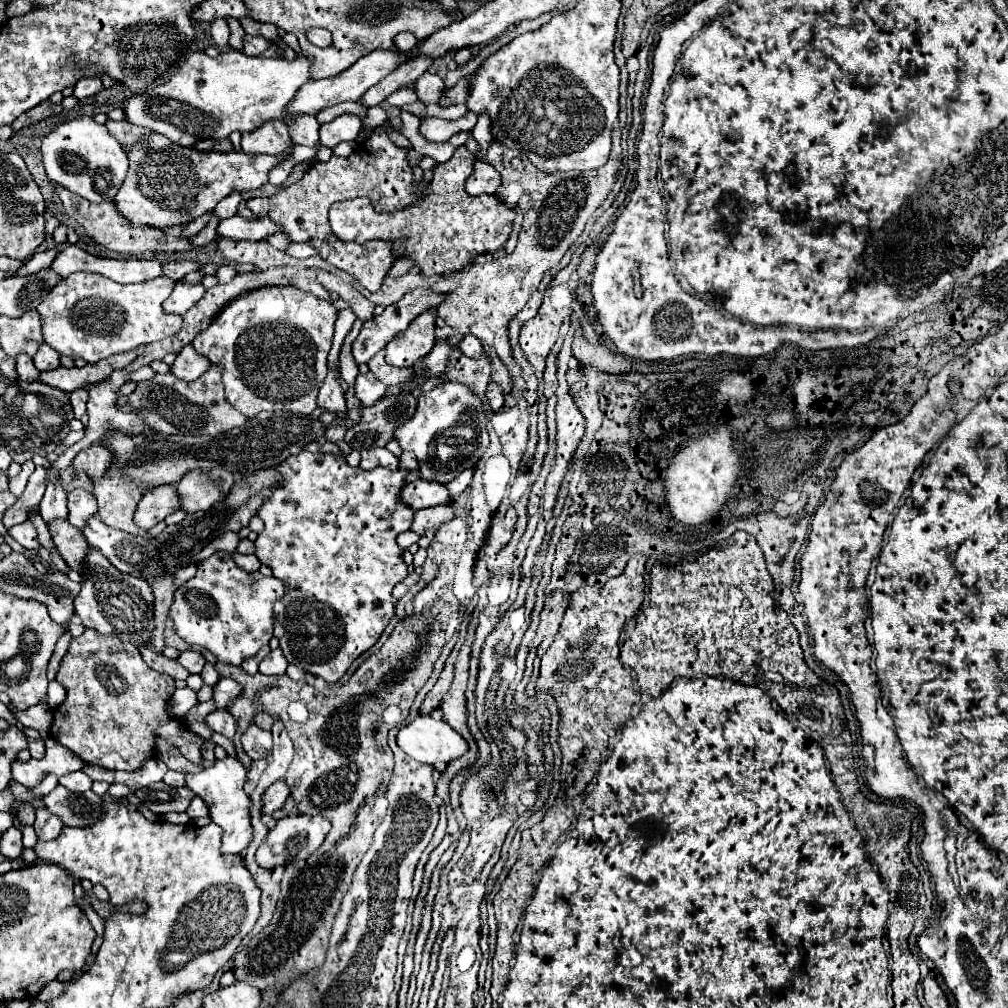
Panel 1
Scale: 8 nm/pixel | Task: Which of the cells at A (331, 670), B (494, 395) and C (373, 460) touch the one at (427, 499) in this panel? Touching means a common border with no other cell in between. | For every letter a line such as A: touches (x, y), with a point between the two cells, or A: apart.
A: touches (405, 500)
B: apart
C: apart

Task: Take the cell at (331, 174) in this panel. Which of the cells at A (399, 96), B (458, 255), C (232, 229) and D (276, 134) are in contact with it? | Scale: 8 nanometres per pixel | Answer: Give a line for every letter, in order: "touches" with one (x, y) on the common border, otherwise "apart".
A: apart
B: touches (376, 212)
C: touches (272, 220)
D: apart

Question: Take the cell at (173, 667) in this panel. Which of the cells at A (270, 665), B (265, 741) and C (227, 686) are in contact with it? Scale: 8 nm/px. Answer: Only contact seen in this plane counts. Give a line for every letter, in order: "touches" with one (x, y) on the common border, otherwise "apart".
A: apart
B: apart
C: apart

